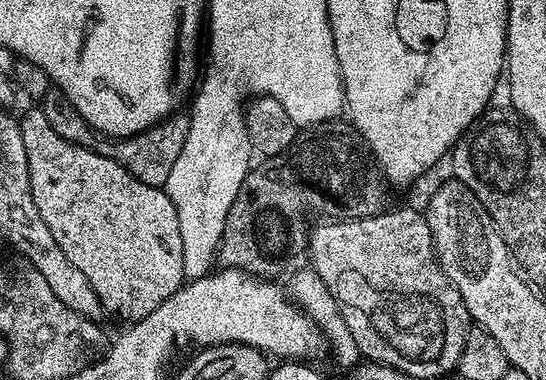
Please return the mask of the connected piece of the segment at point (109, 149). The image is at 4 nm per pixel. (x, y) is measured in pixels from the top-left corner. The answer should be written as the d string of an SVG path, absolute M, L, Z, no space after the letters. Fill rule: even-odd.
M48 89L48 92L45 93L42 114L50 125L50 129L54 133L58 133L58 137L71 143L79 143L82 147L94 148L102 157L110 157L115 163L125 167L138 181L159 188L163 188L164 182L170 177L170 169L174 167L174 161L178 159L178 153L182 151L184 138L188 132L188 115L176 113L162 122L156 123L153 127L131 135L128 139L113 141L107 137L98 138L97 132L89 128L84 119L55 89Z

